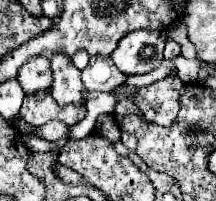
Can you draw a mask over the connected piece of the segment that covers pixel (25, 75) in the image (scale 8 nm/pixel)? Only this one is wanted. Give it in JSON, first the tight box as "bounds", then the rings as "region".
{"bounds":[18,57,52,93],"region":[[[32,57],[28,65],[20,67],[18,81],[24,93],[36,93],[40,89],[50,89],[52,87],[50,61],[44,61],[44,57]]]}

